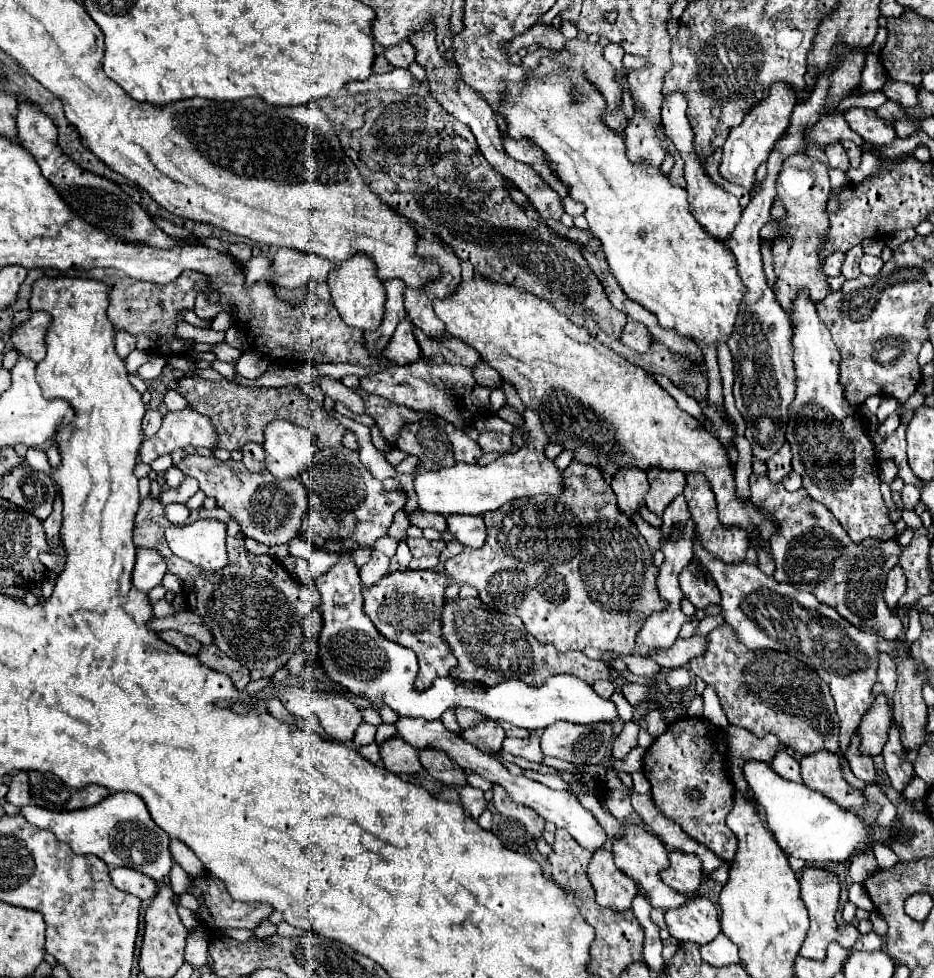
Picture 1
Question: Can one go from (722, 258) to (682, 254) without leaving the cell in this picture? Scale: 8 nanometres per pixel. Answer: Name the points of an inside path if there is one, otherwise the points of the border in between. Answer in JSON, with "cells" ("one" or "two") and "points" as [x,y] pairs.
{"cells":"one","points":[[702,258]]}

